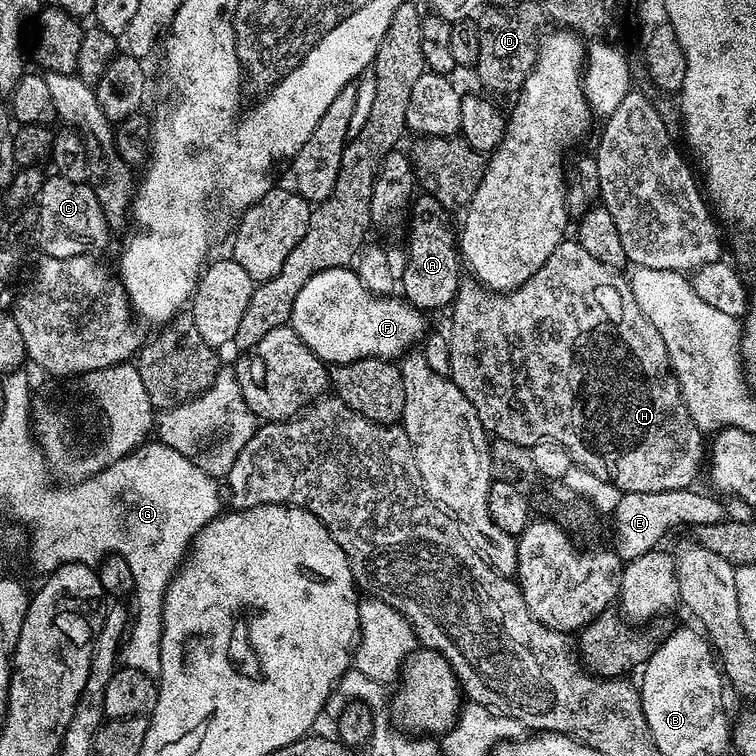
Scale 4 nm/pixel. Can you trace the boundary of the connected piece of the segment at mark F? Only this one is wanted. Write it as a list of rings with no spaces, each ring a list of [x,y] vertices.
[[[345,266],[314,274],[314,278],[310,278],[306,286],[298,290],[298,298],[294,298],[290,325],[314,355],[331,366],[366,358],[395,361],[403,357],[425,339],[424,316],[425,313],[421,309],[399,295],[373,295],[360,280],[358,272]]]

